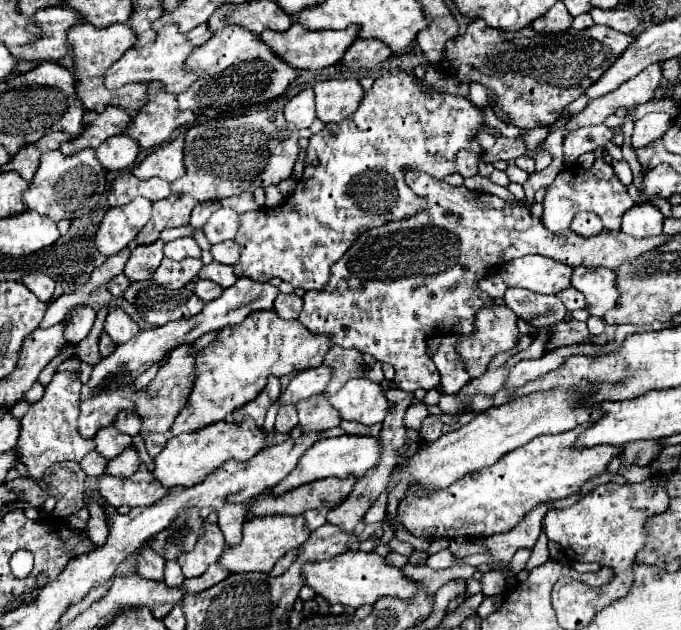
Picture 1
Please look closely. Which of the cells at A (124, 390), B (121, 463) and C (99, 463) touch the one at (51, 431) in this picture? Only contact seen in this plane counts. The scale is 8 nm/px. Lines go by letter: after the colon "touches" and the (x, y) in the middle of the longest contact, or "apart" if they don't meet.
A: touches (77, 423)
B: apart
C: touches (86, 454)

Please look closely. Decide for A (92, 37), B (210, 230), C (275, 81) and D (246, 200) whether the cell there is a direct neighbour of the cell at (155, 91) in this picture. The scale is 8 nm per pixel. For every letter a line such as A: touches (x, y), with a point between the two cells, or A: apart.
A: touches (147, 100)
B: apart
C: touches (184, 110)
D: apart

